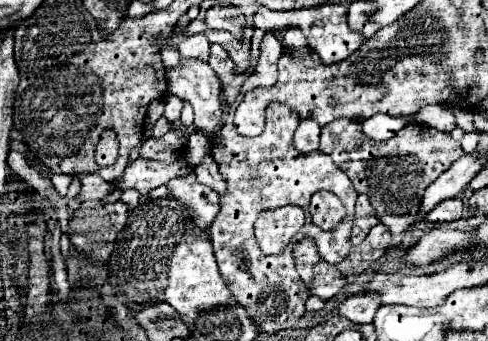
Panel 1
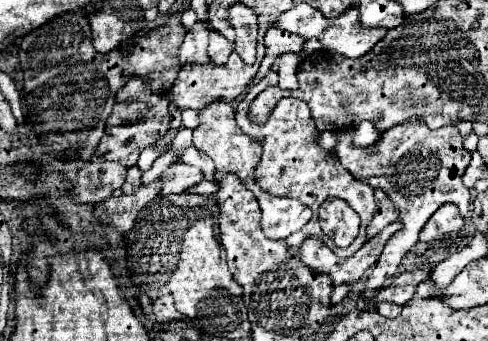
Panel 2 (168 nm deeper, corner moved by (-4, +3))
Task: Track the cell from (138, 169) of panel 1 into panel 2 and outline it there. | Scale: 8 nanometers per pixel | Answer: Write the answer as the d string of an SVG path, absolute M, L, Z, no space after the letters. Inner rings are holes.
M173 162L161 176L161 194L181 194L193 184L199 184L203 180L203 172L199 168L185 164L185 162Z

